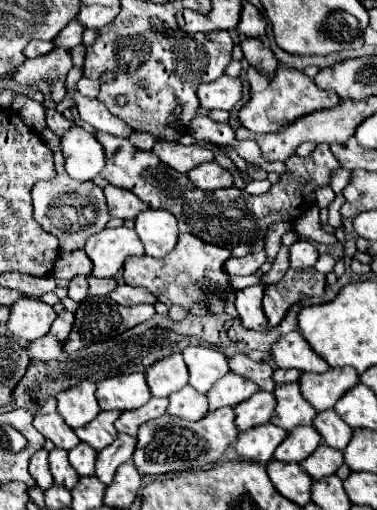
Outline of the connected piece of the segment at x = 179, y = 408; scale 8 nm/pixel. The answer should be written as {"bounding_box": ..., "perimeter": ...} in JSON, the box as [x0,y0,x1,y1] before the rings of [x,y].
{"bounding_box":[168,385,208,421],"perimeter":[[[188,385],[184,391],[170,395],[168,413],[186,421],[200,421],[208,413],[208,397]]]}

